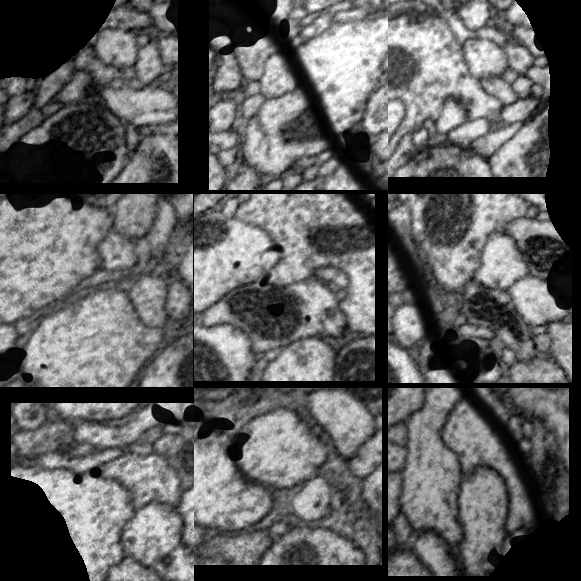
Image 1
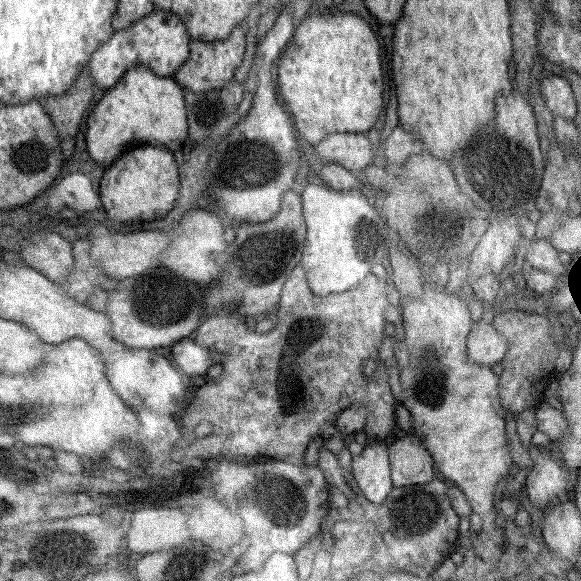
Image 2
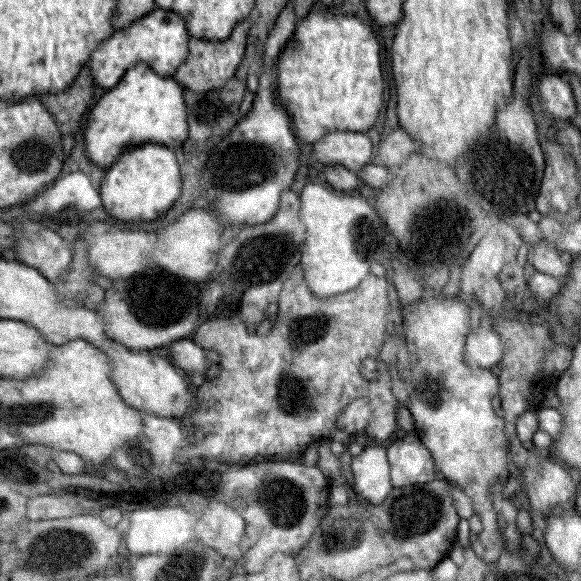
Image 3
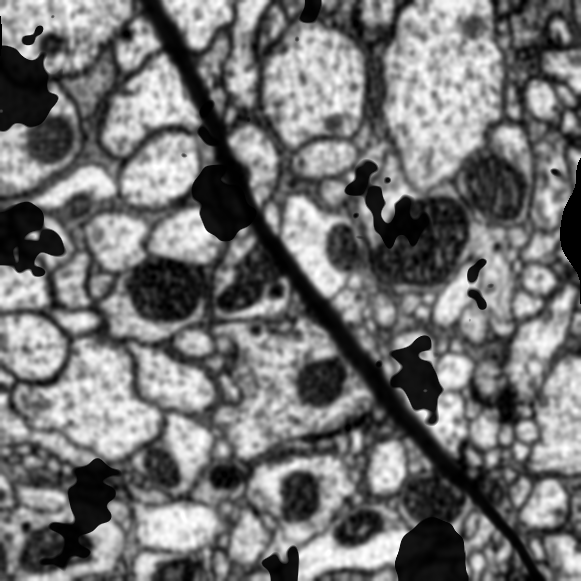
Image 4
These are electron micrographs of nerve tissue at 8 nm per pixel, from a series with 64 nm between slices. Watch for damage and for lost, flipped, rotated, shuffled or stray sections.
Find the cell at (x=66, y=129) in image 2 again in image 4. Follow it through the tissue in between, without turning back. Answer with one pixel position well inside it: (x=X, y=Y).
(x=89, y=90)

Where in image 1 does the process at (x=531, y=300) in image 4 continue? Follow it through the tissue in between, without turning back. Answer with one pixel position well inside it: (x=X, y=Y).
(x=173, y=49)

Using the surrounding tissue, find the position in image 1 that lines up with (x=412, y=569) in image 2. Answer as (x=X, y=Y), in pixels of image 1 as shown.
(x=449, y=40)

